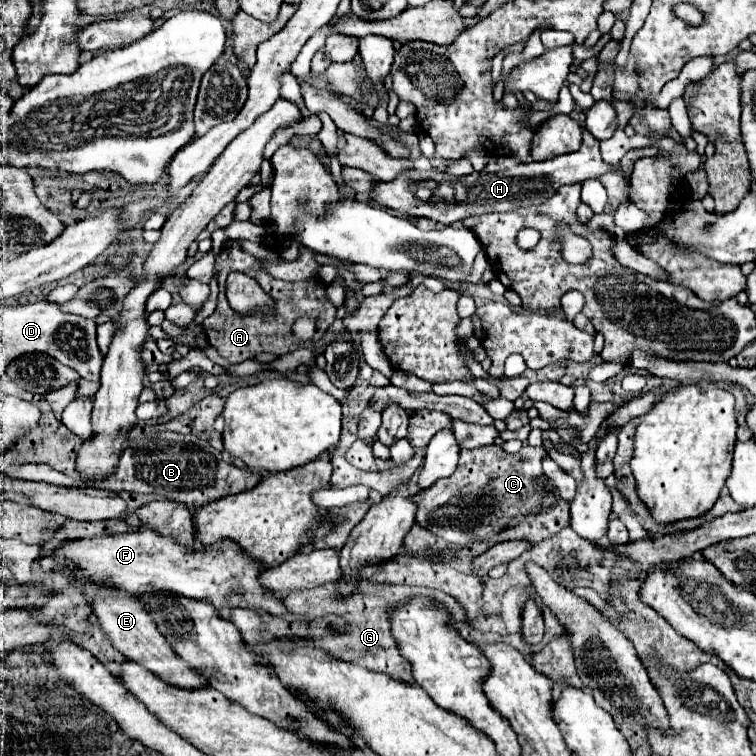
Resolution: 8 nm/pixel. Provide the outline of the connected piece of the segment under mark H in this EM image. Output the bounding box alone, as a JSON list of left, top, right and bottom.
[370,129,620,225]

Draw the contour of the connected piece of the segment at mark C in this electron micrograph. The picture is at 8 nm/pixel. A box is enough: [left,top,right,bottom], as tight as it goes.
[414,445,548,545]

